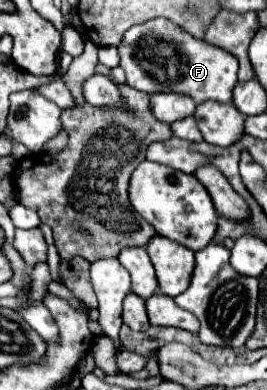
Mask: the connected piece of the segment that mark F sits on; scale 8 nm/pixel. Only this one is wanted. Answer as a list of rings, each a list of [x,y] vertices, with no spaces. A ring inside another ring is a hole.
[[[152,18],[150,22],[128,28],[122,42],[118,44],[118,54],[120,68],[124,68],[126,72],[126,84],[146,94],[186,94],[196,104],[202,104],[206,100],[230,102],[232,88],[238,82],[238,60],[232,54],[190,36],[168,18]]]

